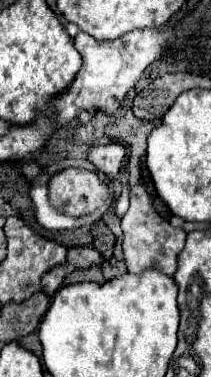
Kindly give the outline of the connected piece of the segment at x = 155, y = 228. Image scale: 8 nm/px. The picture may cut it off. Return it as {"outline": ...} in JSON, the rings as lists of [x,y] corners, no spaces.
{"outline":[[[138,183],[130,189],[130,209],[128,209],[126,217],[122,219],[122,231],[124,231],[122,249],[124,249],[124,259],[126,259],[128,271],[140,273],[140,271],[152,267],[152,269],[158,269],[170,277],[174,275],[176,257],[184,249],[186,231],[172,227],[164,217],[160,217],[156,213],[142,183]]]}

